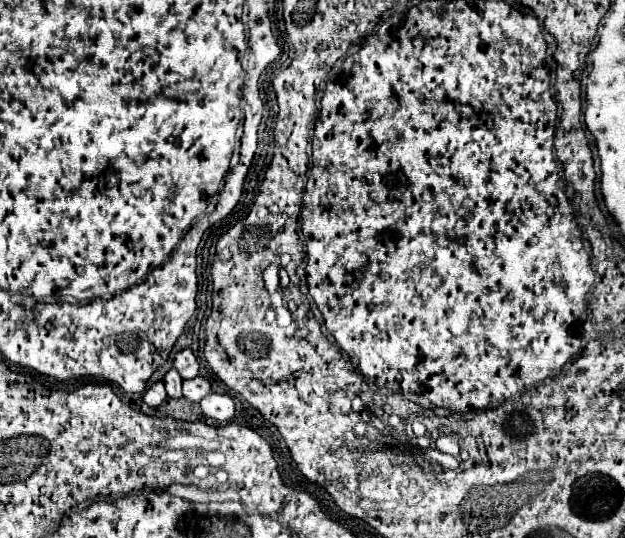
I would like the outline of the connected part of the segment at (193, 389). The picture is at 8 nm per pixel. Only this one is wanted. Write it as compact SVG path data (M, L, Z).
M196 376L192 380L184 380L184 396L192 402L200 402L204 396L210 394L210 380L208 378L202 378L202 376Z

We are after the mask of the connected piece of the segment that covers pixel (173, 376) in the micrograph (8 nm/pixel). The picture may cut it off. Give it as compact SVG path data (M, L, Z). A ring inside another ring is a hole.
M174 368L164 376L164 386L166 386L166 392L168 392L170 398L182 396L182 378Z

